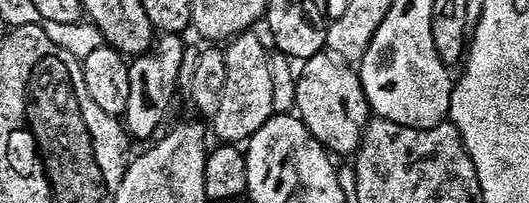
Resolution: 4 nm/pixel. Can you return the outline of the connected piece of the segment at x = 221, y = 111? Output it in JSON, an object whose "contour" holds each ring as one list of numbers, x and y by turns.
{"contour":[[247,30,241,32,240,35,233,37,225,45,226,54,226,77,224,78,224,86,220,94,220,106,216,106,216,110,212,113,214,120,214,128,212,124,212,132,219,137,217,138,223,144,241,145,250,139,252,134,256,134,256,130,260,130,260,126,264,126,264,122,268,122,268,118,275,115,274,103,272,102,272,74,270,73,270,56,266,48,262,45,262,40,257,36,257,31]]}

